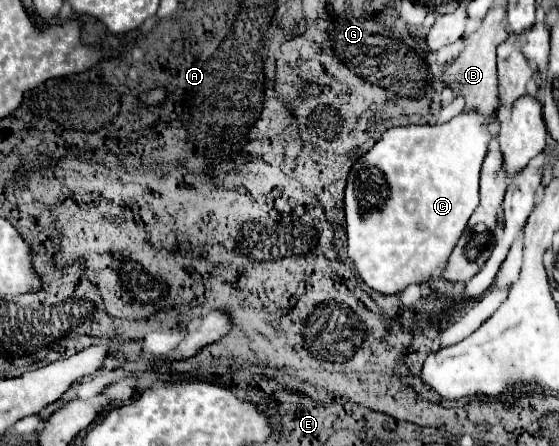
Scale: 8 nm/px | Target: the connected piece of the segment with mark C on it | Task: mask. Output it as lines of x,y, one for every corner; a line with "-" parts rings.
468,113
468,115
458,115
454,119
450,119
448,123
442,125
406,125
406,127
390,127
382,133
382,137
374,143
374,147
364,153
360,159
354,161
348,179
346,179
346,191
344,191
344,211
346,211
346,233
348,233
348,259
354,263
358,275
362,277
362,281
374,289
376,293
382,295
396,295
398,291
406,289
408,285
422,285
428,283
432,277
436,277
438,273
442,273
448,265
448,259
470,219
470,215
474,213
474,209
478,207
478,177
480,177
480,165
482,159
486,155
488,143
492,139
494,131
490,127
490,121
484,119
482,115
476,113

